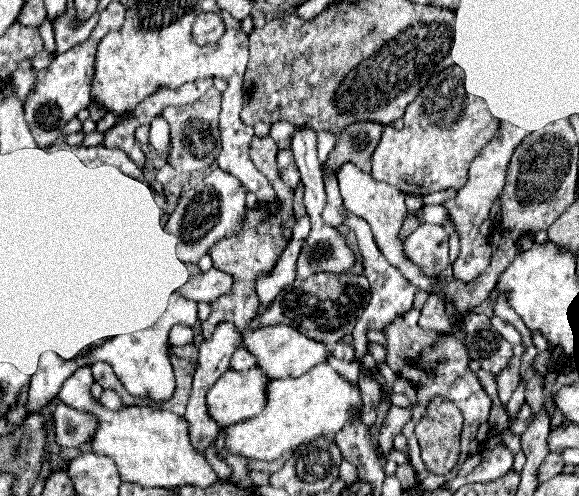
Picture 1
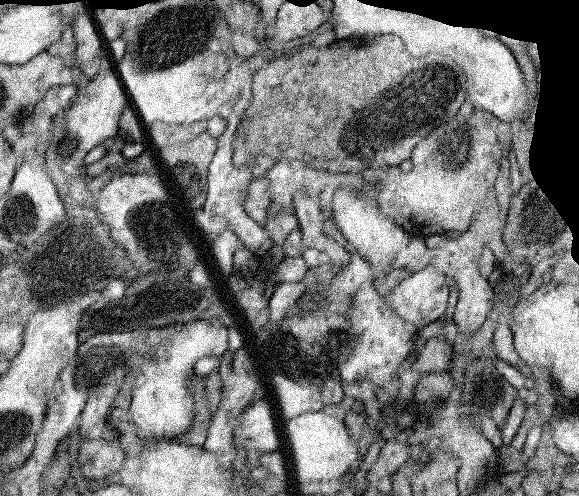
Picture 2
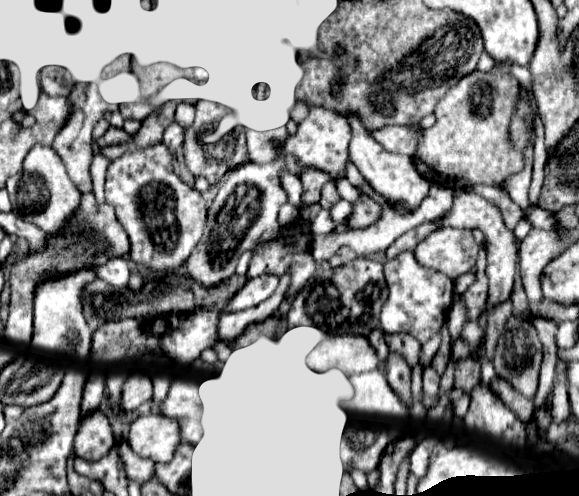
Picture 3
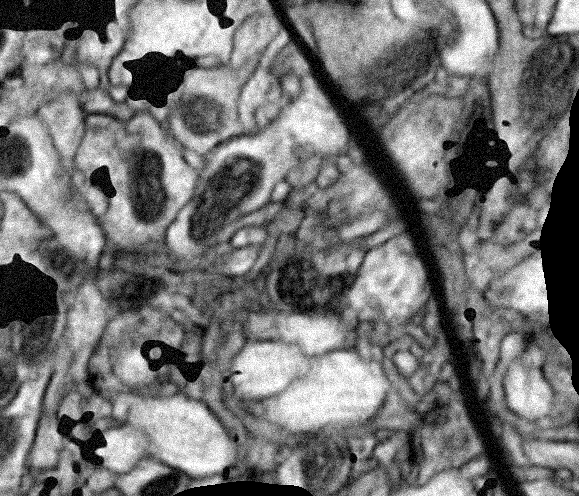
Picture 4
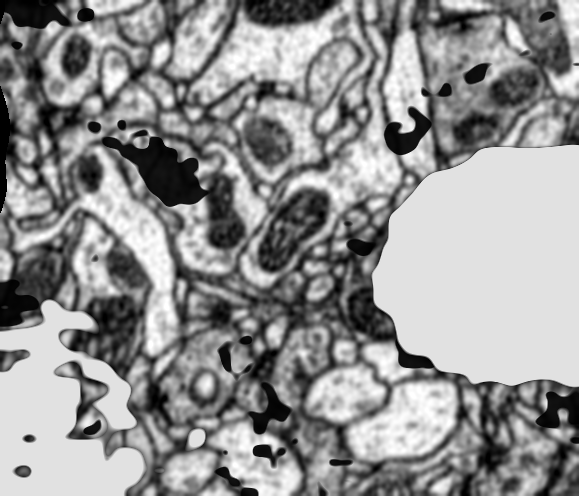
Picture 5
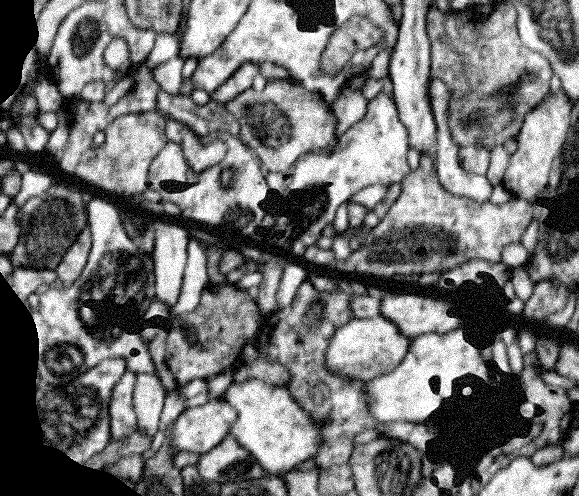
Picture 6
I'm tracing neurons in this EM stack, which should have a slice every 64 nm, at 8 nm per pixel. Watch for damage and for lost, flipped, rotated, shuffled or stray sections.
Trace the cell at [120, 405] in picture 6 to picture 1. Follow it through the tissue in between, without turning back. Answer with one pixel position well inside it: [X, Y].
[57, 491]

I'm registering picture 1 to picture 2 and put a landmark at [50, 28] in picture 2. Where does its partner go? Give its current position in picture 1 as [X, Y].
[22, 0]

